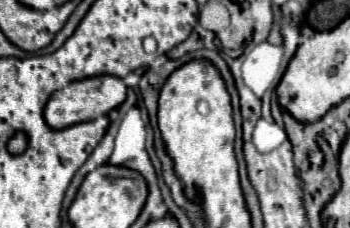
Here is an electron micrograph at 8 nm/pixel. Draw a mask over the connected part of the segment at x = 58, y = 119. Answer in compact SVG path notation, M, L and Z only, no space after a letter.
M93 76L93 78L77 80L77 82L71 82L69 86L61 88L61 90L57 90L49 98L49 102L45 106L45 122L53 130L63 130L63 128L73 126L73 124L89 122L89 120L95 120L95 118L99 118L103 114L109 114L113 108L121 106L125 96L127 96L127 88L125 88L121 78L115 78L115 76Z

